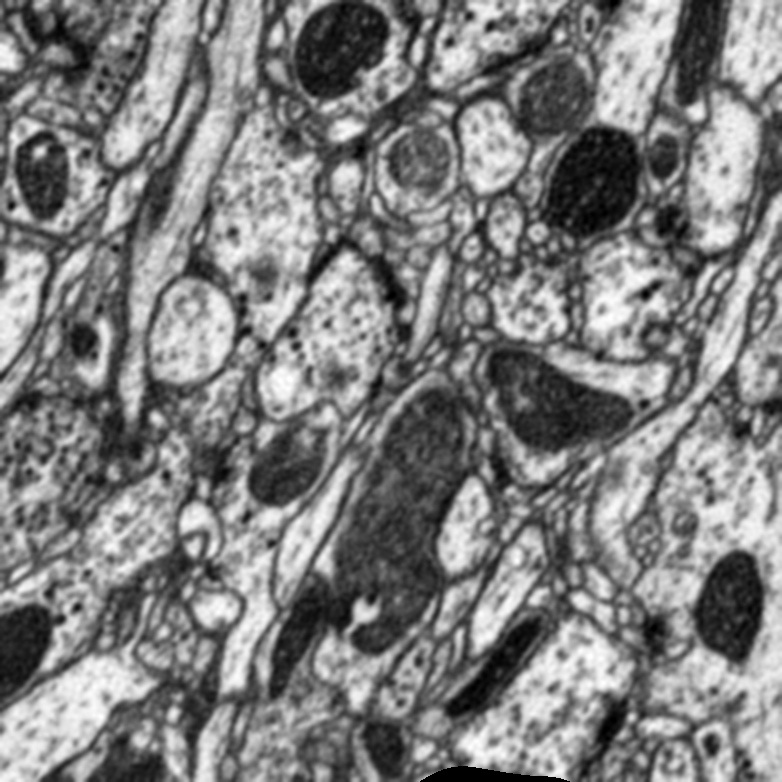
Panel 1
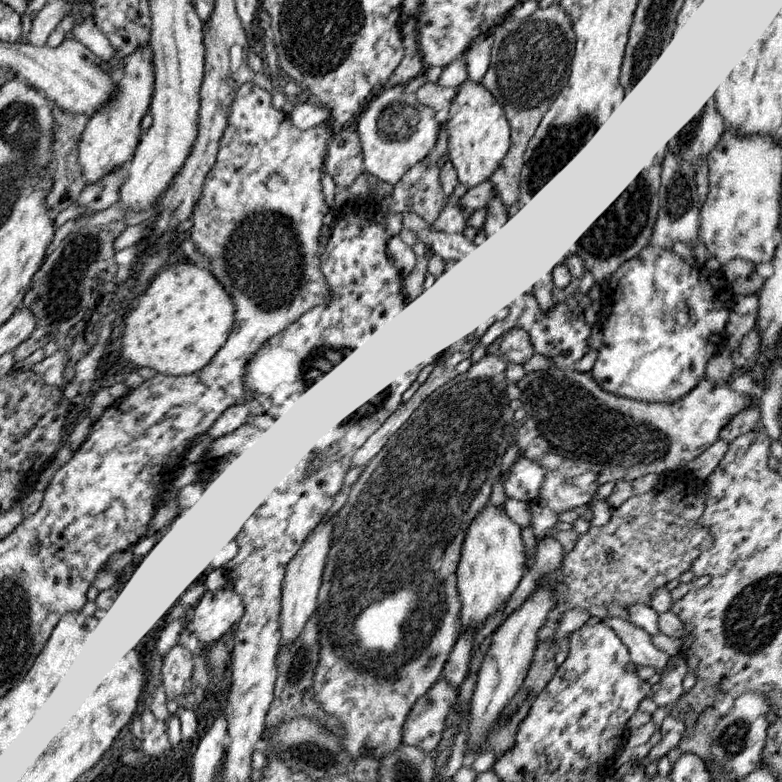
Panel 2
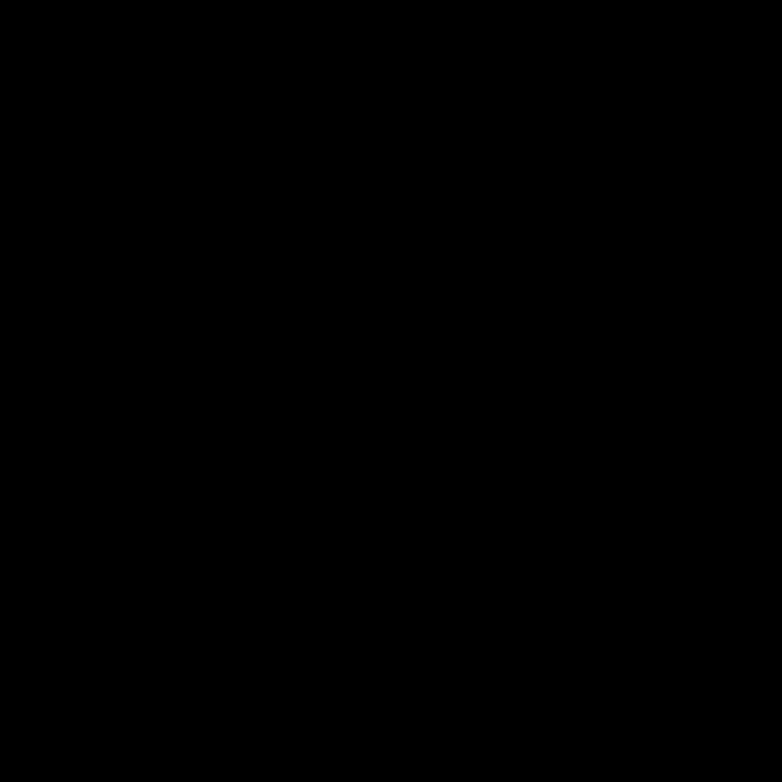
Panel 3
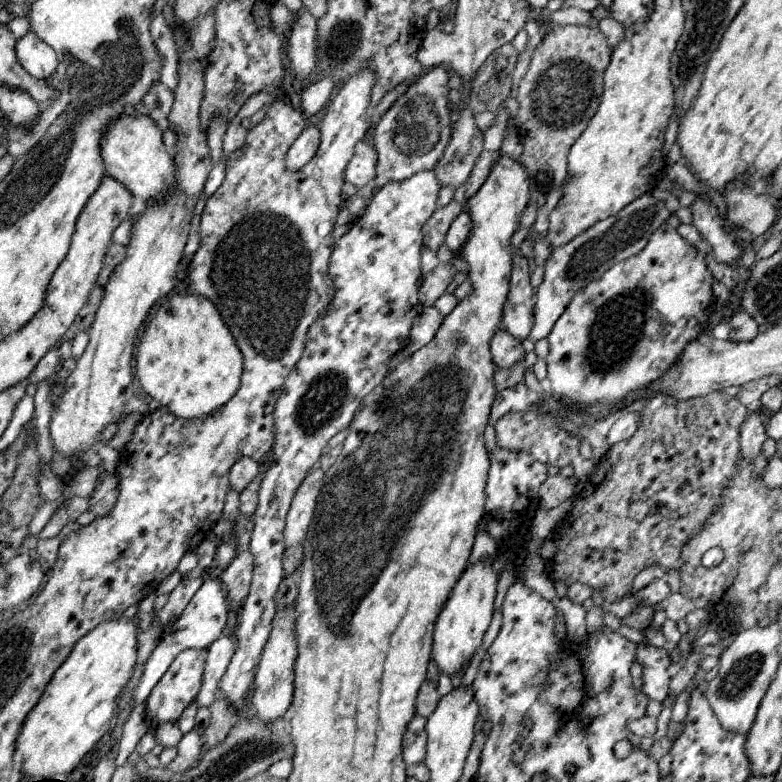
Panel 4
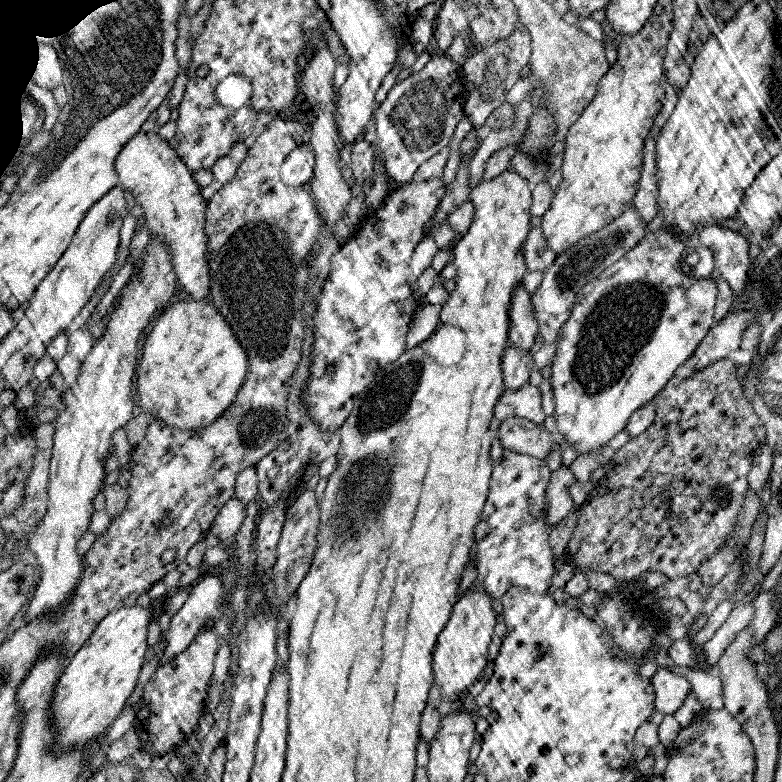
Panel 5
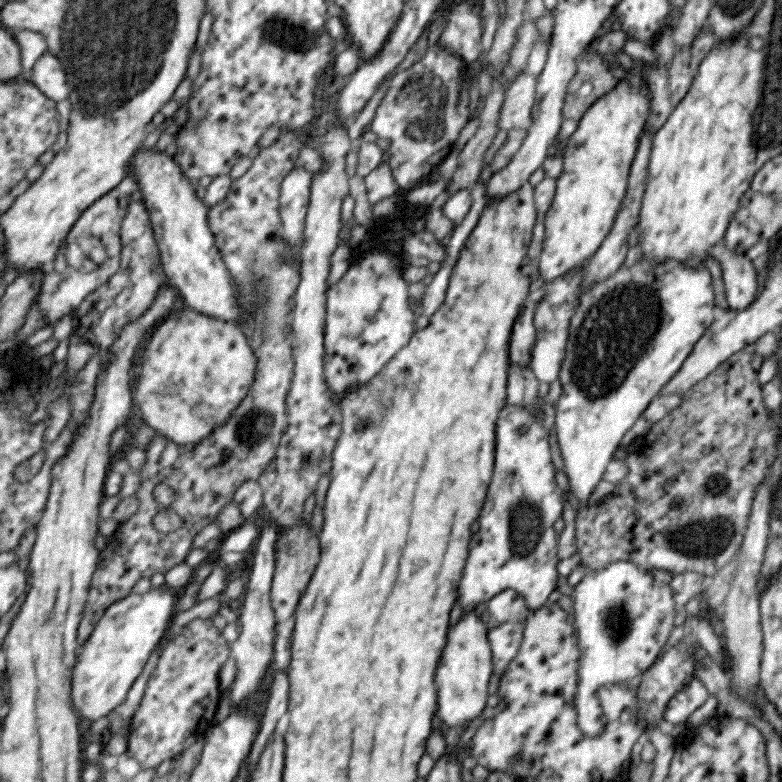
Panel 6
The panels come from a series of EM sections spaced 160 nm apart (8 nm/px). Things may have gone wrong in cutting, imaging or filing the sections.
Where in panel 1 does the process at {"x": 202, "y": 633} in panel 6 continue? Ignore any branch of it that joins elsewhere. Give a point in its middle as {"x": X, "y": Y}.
{"x": 159, "y": 656}

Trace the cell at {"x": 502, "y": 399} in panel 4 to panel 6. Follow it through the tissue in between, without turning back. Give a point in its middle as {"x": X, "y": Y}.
{"x": 516, "y": 550}

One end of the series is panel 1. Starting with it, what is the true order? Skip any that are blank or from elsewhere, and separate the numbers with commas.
1, 2, 4, 5, 6

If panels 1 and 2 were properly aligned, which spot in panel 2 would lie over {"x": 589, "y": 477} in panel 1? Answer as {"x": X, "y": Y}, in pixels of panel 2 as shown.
{"x": 616, "y": 502}

